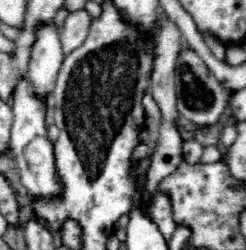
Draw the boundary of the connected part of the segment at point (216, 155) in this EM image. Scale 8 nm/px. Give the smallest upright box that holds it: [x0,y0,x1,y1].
[200,145,222,163]

